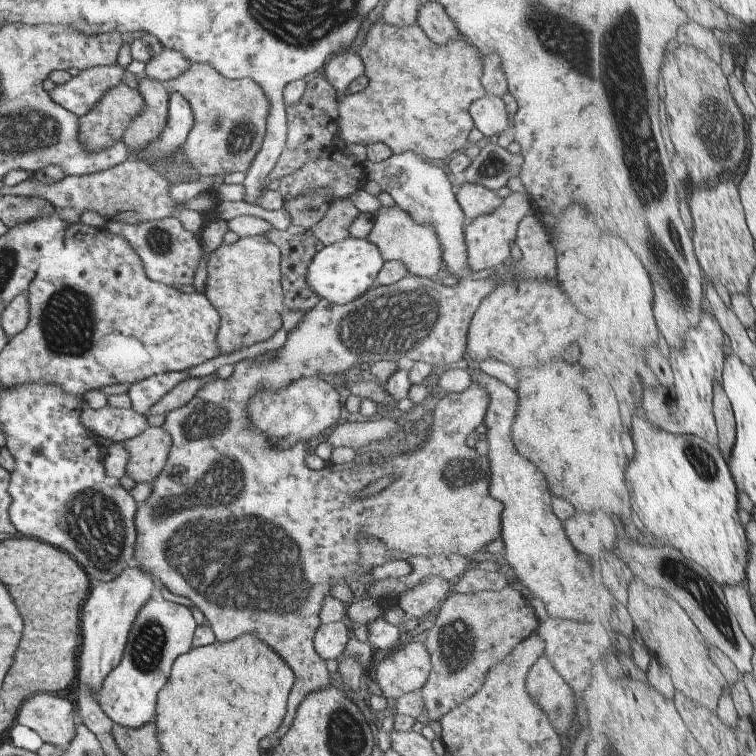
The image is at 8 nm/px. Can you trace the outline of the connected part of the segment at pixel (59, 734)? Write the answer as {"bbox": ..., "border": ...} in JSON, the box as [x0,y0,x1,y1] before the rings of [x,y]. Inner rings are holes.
{"bbox":[15,693,75,747],"border":[[[36,693],[23,701],[15,722],[30,727],[44,743],[60,747],[75,736],[74,710],[61,694]]]}

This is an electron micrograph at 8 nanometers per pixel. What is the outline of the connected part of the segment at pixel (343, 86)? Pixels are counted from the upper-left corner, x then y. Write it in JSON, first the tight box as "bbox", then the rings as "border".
{"bbox":[322,52,364,96],"border":[[[342,52],[322,68],[328,82],[341,96],[350,92],[348,88],[356,79],[364,77],[364,69],[362,58],[354,52]]]}

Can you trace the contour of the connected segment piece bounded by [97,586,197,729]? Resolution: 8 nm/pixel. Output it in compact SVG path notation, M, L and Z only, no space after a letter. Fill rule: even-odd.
M156 586L130 628L122 660L106 676L100 688L97 699L106 716L131 729L153 722L158 694L168 682L174 660L193 648L196 627L190 608L166 600L161 588Z

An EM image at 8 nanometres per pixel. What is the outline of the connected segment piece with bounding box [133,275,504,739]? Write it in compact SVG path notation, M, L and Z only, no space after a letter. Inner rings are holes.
M408 275L402 280L395 282L391 285L377 285L372 287L368 292L365 292L362 296L356 298L348 304L332 304L328 300L320 299L320 302L306 311L304 314L304 320L287 333L287 339L282 346L276 350L276 356L270 358L266 362L260 362L254 358L247 358L234 364L234 372L226 379L214 378L212 382L200 386L200 390L196 391L196 394L187 402L182 408L178 410L172 410L168 414L165 414L165 422L163 427L166 432L171 436L171 448L169 450L164 470L160 471L160 474L152 482L152 493L150 497L144 500L143 503L138 504L134 526L136 529L136 542L135 552L133 555L134 563L138 565L138 568L146 574L150 574L150 578L155 580L157 585L166 586L172 594L176 596L182 596L187 598L190 603L198 608L205 616L207 623L212 628L214 636L220 642L228 642L228 640L234 640L236 636L242 636L242 634L250 634L250 636L256 636L260 638L262 642L266 642L294 673L294 684L290 690L288 696L288 702L286 702L286 716L280 724L280 728L273 734L276 739L281 739L285 733L292 726L295 718L296 711L302 700L310 694L310 692L316 692L316 690L322 690L328 685L332 684L333 679L329 677L328 668L326 667L326 661L320 658L320 655L314 650L314 639L316 631L321 625L319 612L321 611L322 604L324 604L324 598L330 595L330 588L332 584L356 583L358 577L364 575L366 572L372 573L372 568L362 568L358 564L360 558L360 545L358 544L357 538L363 536L363 534L371 536L378 542L384 544L388 550L400 550L405 555L448 555L458 554L458 556L464 556L470 560L474 552L479 550L484 551L484 546L490 544L492 540L500 538L502 523L500 522L500 514L504 510L502 501L496 500L490 496L490 458L488 456L479 456L476 454L473 448L466 445L467 437L473 432L479 425L484 421L486 410L488 410L488 404L490 404L490 396L486 392L484 386L480 384L471 384L464 392L460 394L447 394L444 400L440 401L434 409L432 409L433 421L430 426L430 430L427 431L426 439L422 444L413 451L403 453L401 455L392 455L385 458L383 464L368 460L368 464L360 464L360 459L357 460L356 465L350 465L343 470L335 470L335 465L327 463L322 469L315 470L311 469L306 456L308 456L308 440L306 442L298 442L294 444L292 448L280 448L278 444L272 444L268 442L265 437L260 436L256 426L250 422L248 418L248 402L252 398L253 394L256 394L258 390L280 390L280 388L288 388L294 380L298 378L321 378L332 382L333 379L337 378L336 375L347 374L357 364L363 362L373 365L380 361L394 361L400 365L411 365L414 362L427 362L433 363L433 366L443 366L445 368L451 368L467 362L467 332L468 325L476 312L480 302L496 288L496 284L502 284L500 282L500 276L489 276L488 278L482 278L482 280L472 280L470 278L462 278L458 281L455 286L446 286L438 284L429 278ZM384 476L398 476L398 480L394 480L390 486L386 486L382 492L370 496L370 498L360 498L360 490L366 488L368 484L384 478Z

